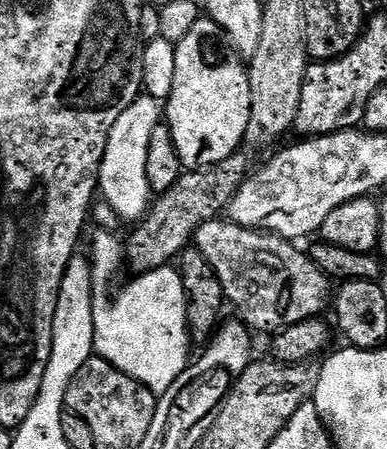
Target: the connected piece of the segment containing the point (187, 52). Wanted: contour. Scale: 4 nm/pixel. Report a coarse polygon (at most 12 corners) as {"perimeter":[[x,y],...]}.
{"perimeter":[[201,16],[175,43],[166,124],[185,171],[241,149],[248,67]]}

